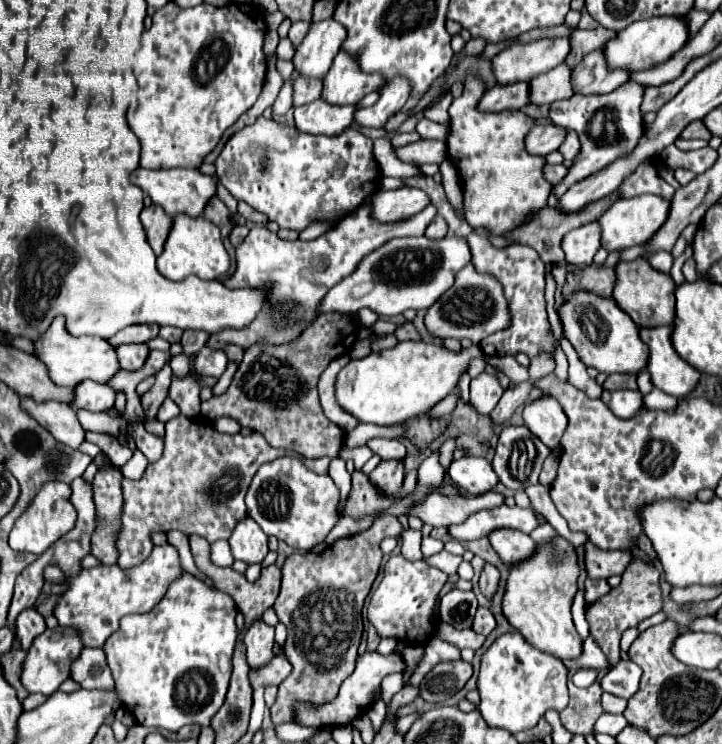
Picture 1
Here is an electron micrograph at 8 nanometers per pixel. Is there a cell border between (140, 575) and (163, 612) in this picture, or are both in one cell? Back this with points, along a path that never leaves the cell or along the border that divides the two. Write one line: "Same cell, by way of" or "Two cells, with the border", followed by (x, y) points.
Two cells, with the border (103, 648), (106, 639), (114, 631), (117, 631), (122, 617), (151, 611), (164, 598), (168, 587), (174, 582), (174, 579), (179, 578), (183, 570)

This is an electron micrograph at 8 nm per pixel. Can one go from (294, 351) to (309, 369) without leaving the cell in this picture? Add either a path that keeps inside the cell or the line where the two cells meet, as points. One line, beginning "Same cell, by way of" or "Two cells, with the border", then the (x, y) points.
Same cell, by way of (298, 362)

